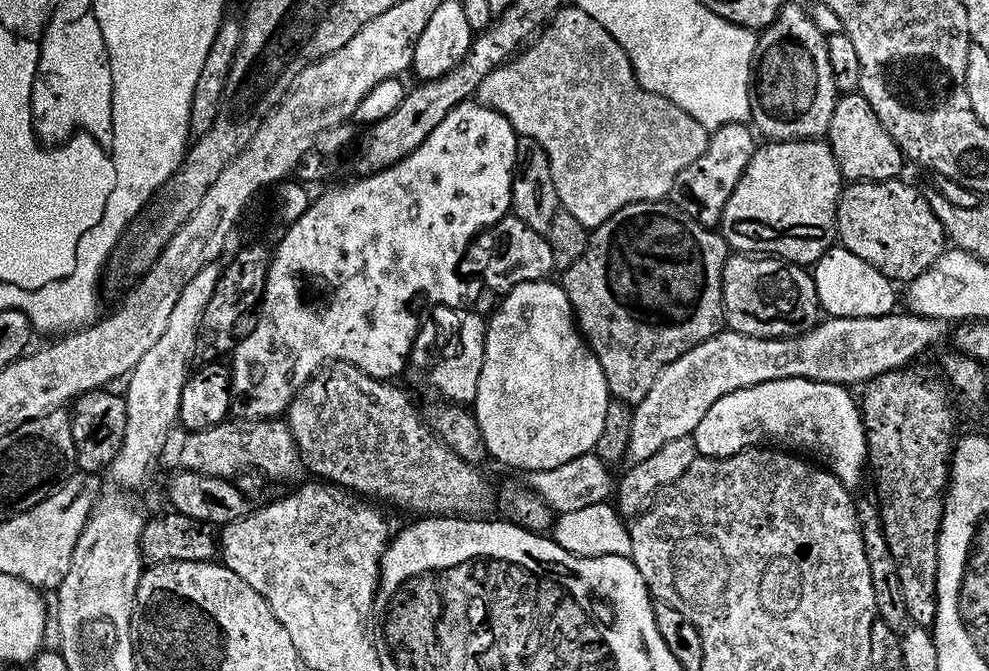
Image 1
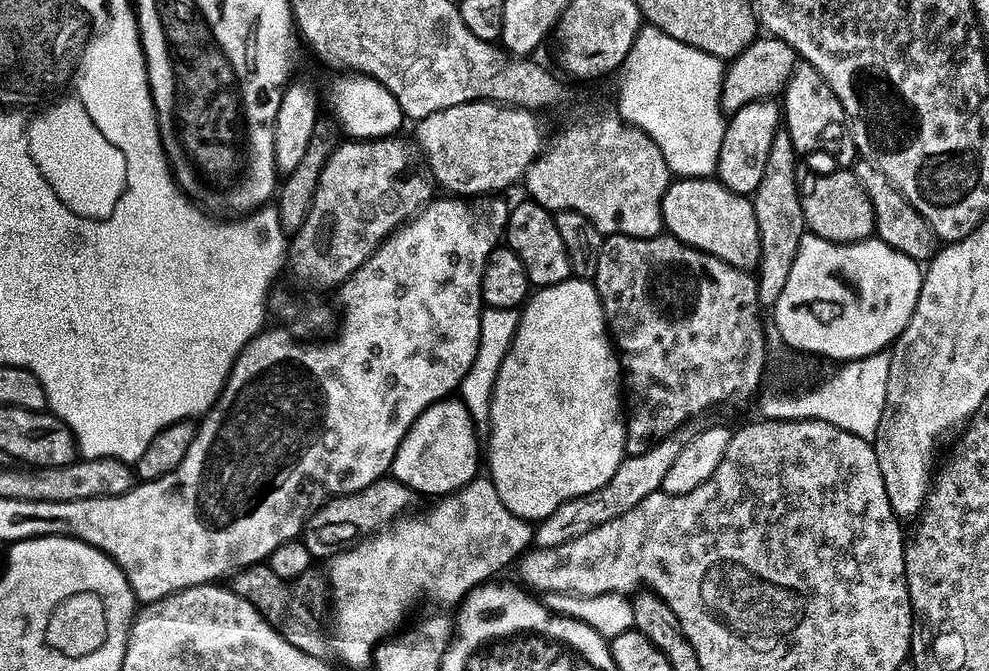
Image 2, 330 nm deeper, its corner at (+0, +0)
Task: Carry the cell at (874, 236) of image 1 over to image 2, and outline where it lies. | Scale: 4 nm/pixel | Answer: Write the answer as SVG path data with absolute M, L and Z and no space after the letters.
M835 170L829 176L812 176L800 184L800 201L807 231L835 244L861 244L876 236L874 206L866 190L848 170Z

